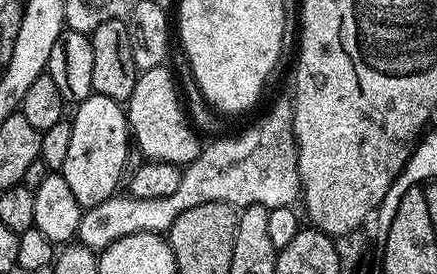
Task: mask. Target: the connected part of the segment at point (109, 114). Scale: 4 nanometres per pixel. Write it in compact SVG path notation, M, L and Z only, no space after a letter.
M91 95L76 105L74 116L71 116L73 129L71 130L71 146L67 149L67 162L59 169L59 175L65 179L67 186L71 186L71 194L81 203L82 209L91 206L99 206L107 198L118 195L119 176L124 170L124 163L128 154L128 146L131 143L131 133L129 131L129 121L127 112L118 101L106 96Z

